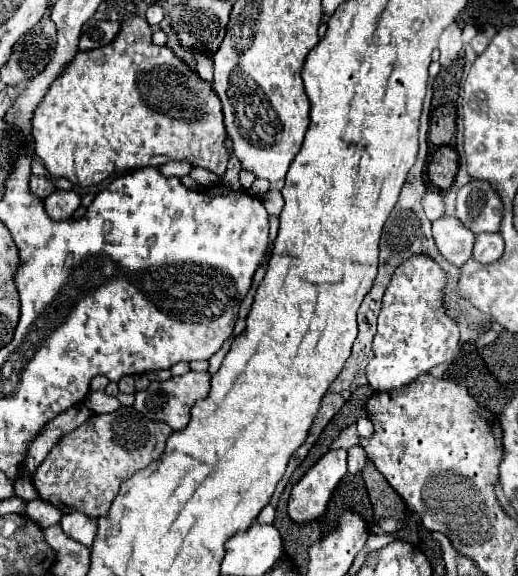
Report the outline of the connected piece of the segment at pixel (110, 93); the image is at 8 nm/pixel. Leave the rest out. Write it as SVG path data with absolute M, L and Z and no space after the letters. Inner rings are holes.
M133 16L127 18L121 24L119 34L113 38L111 44L97 48L97 50L87 50L87 52L79 52L61 72L61 76L57 76L53 80L53 84L49 86L49 90L45 92L43 100L39 102L35 116L33 116L33 138L35 138L35 154L43 160L45 168L49 170L51 176L55 178L67 178L73 184L81 186L81 188L89 188L95 186L99 182L103 182L109 174L113 172L125 172L125 170L137 170L137 168L145 168L145 166L159 166L171 160L179 160L179 162L189 162L191 166L199 166L205 170L211 170L219 176L225 174L227 170L227 160L229 160L229 150L225 146L227 140L227 132L225 132L225 124L223 124L223 110L221 110L221 100L215 94L211 82L203 80L183 58L179 58L173 48L169 46L157 46L153 42L153 30L151 24L145 20L145 16Z

